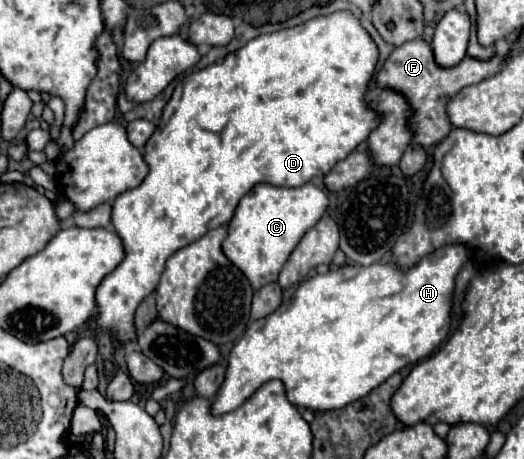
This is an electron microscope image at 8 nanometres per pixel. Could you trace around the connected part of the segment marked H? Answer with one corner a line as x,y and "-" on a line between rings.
446,245
408,271
400,271
390,263
374,263
370,267
344,265
330,269
326,275
314,275
312,279
302,281
294,295
274,313
250,323
242,339
232,347
226,377
212,399
210,413
222,415
238,409
262,383
272,379
284,383
286,397
292,405
310,411
340,409
368,395
390,375
428,357
448,337
454,277
468,257
468,247

